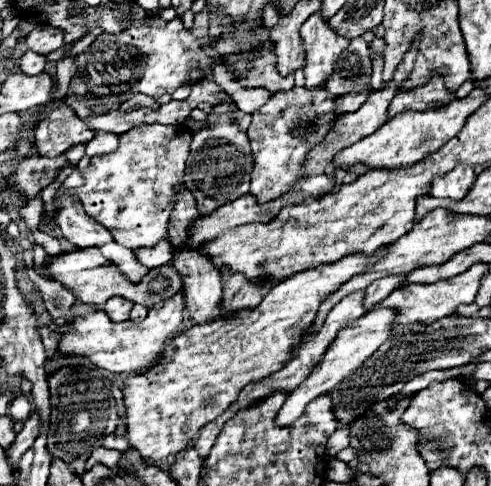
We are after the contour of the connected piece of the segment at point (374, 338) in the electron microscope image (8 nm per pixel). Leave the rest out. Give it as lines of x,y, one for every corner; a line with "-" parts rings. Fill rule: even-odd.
374,308
374,310
366,312
364,316
360,316
358,320
354,320
352,324
348,324
346,328
342,328
338,332
338,336
334,338
334,342
324,352
322,360
312,368
312,372
304,378
304,382
288,394
288,402
284,402
284,406
280,408
280,414
276,416
276,426
292,426
292,422
298,420
298,416
304,412
304,408
314,398
330,392
336,384
342,382
342,378
352,374
352,370
356,370
366,358
370,358
376,352
376,348
380,348
380,344
388,338
394,320
396,320
394,310

